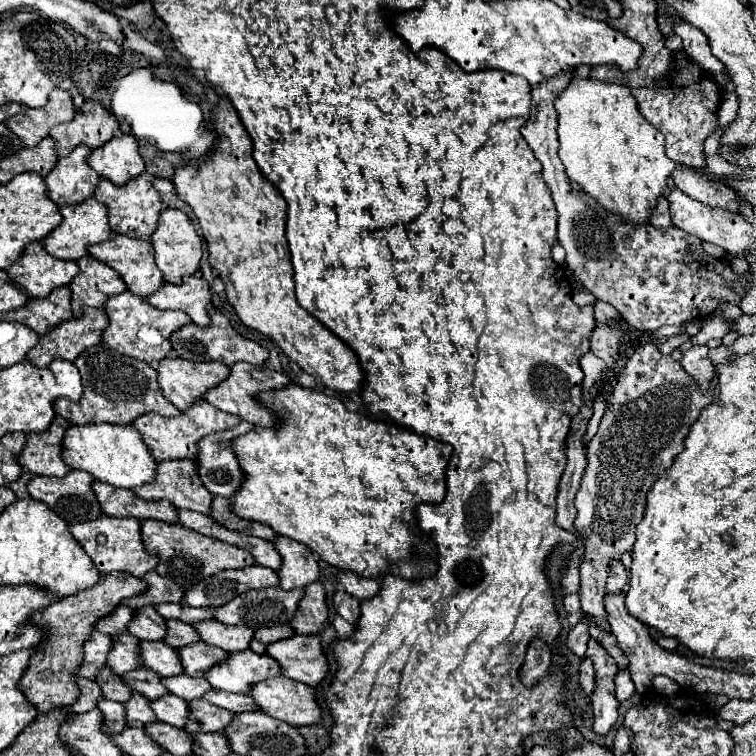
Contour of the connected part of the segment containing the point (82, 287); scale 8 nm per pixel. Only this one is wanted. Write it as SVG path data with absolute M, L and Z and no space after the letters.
M93 256L77 260L77 266L79 274L69 284L73 318L83 316L83 306L101 308L109 296L127 290L117 272L113 272L113 268L109 268Z

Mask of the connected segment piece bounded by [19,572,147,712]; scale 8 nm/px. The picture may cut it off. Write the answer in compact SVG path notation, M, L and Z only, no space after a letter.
M111 572L99 578L99 582L91 588L85 588L73 596L61 598L47 606L45 610L39 610L31 616L31 620L45 628L45 638L41 644L37 644L37 650L29 658L29 666L25 668L19 690L25 694L25 698L37 708L37 712L51 712L55 708L71 706L79 694L75 676L83 662L83 644L95 630L93 624L113 612L123 598L137 596L145 592L147 584L141 578L135 578L125 572Z

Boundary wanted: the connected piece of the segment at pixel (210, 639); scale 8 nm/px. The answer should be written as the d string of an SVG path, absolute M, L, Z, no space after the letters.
M201 620L193 624L193 628L199 632L201 640L207 644L219 646L225 652L241 652L249 648L249 642L253 638L253 630L247 626L227 626L217 620Z

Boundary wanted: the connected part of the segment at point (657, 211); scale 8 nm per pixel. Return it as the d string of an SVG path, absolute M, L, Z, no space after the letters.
M659 196L657 198L657 208L653 208L651 216L649 216L649 222L655 226L655 228L669 228L671 226L671 216L669 216L669 202L665 196Z

